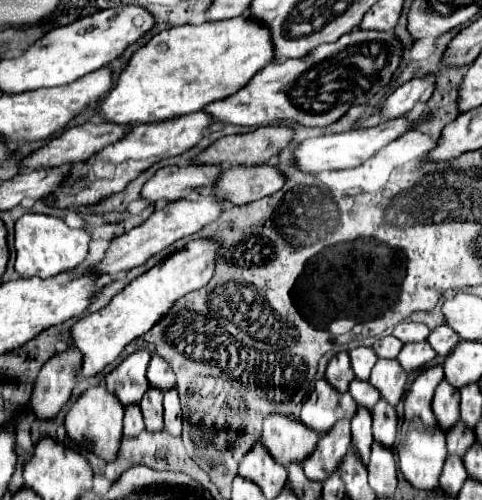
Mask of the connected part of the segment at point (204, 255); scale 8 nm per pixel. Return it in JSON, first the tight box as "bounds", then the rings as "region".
{"bounds":[69,240,217,376],"region":[[[191,240],[189,248],[175,252],[167,260],[153,266],[149,272],[137,276],[117,296],[113,296],[113,300],[105,308],[87,314],[79,322],[75,322],[71,326],[69,348],[79,350],[83,356],[81,374],[83,376],[99,374],[109,362],[113,362],[123,352],[123,348],[131,340],[147,332],[159,318],[163,318],[175,300],[179,300],[187,292],[203,288],[213,278],[215,258],[217,258],[215,240]]]}

